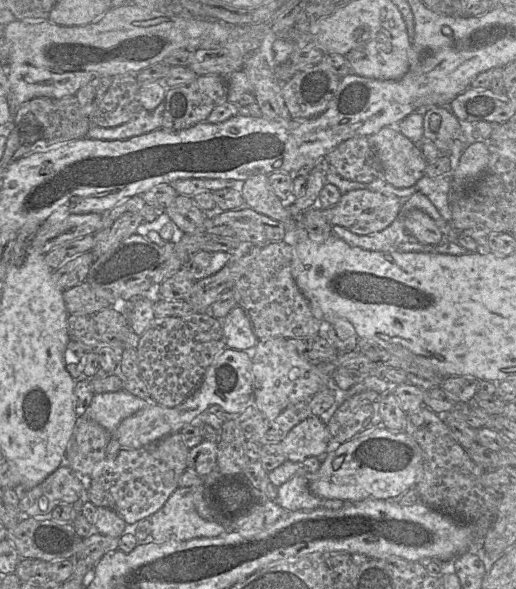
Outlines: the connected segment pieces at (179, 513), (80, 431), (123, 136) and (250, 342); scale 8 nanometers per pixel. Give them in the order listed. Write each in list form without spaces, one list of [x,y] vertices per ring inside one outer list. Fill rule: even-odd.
[[[178,487],[150,517],[154,543],[218,537],[228,529],[217,521],[203,519],[196,511],[192,489]]]
[[[78,417],[75,425],[75,441],[72,448],[66,447],[62,465],[67,465],[75,474],[90,476],[95,464],[106,458],[106,446],[111,437],[112,434],[96,422],[85,417]]]
[[[163,101],[154,110],[142,108],[132,120],[122,125],[111,128],[93,125],[85,137],[104,141],[126,140],[155,131],[161,128],[164,109]]]
[[[237,305],[222,319],[226,347],[251,352],[258,342],[245,310]]]

